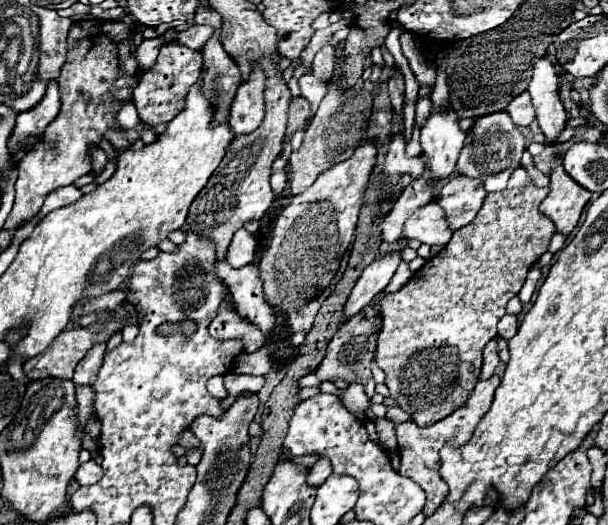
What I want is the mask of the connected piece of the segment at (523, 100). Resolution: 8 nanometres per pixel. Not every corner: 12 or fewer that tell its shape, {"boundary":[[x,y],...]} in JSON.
{"boundary":[[522,93],[510,101],[514,125],[528,127],[534,121],[530,93]]}

